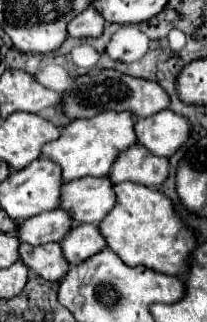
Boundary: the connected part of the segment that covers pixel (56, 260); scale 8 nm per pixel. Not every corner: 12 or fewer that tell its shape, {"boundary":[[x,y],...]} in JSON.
{"boundary":[[60,243],[20,245],[20,261],[46,281],[70,267]]}

